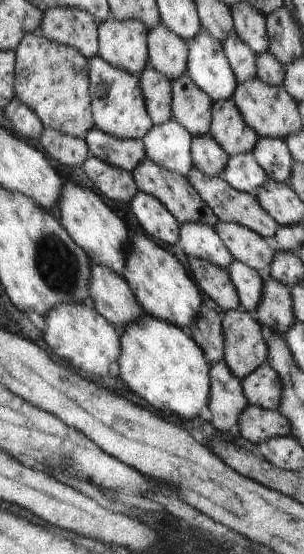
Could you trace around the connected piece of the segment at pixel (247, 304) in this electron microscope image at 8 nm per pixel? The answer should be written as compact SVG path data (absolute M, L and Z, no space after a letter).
M234 260L228 266L227 272L238 292L241 308L248 312L257 310L262 298L262 288L264 288L263 273L252 270L238 260Z

